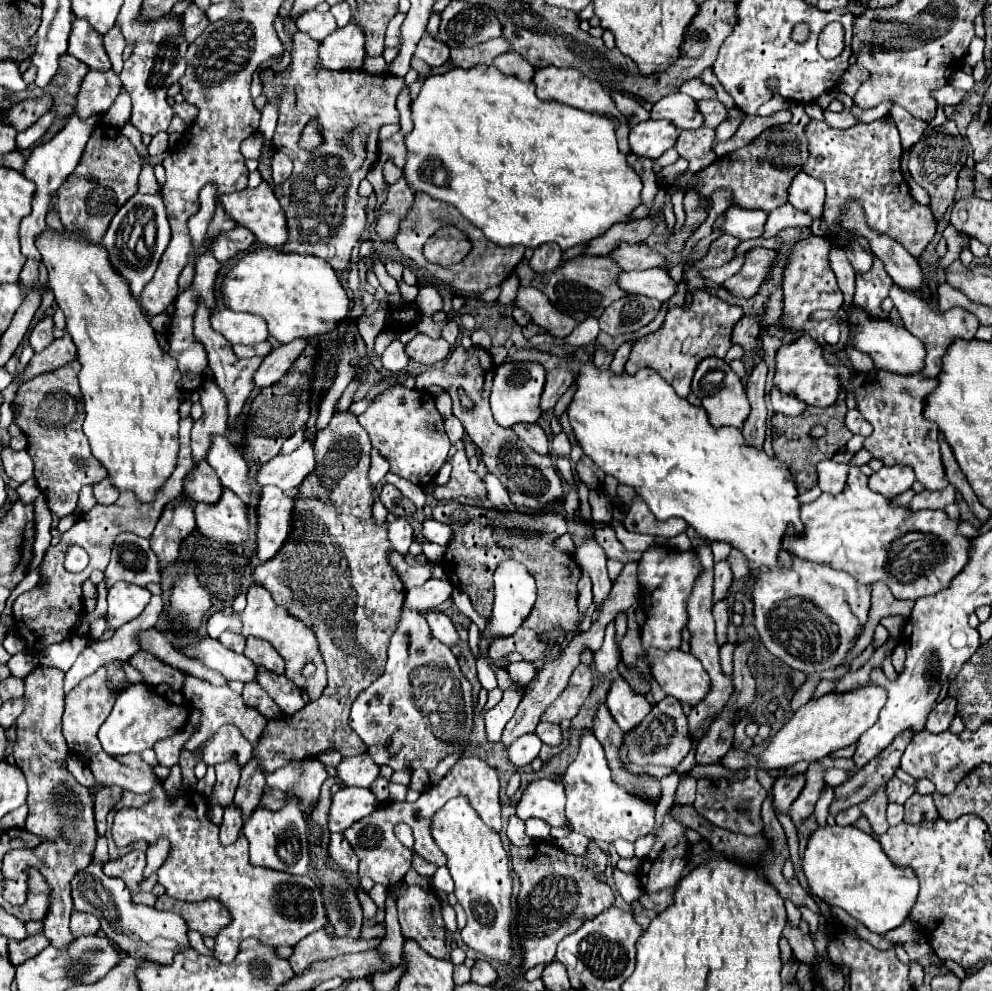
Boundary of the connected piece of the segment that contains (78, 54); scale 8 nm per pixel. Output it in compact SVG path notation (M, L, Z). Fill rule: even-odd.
M75 19L71 35L69 35L69 49L67 53L75 59L83 61L89 69L111 69L111 61L103 49L103 35L99 35L89 21Z

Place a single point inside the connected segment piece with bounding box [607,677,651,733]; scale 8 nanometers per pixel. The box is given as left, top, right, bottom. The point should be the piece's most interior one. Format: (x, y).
(628, 710)

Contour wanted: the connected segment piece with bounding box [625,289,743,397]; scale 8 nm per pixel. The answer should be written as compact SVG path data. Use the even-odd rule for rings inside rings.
M697 289L697 291L693 291L693 303L689 309L685 309L685 307L671 309L659 331L649 333L647 337L639 339L633 345L629 361L625 365L625 371L633 375L643 367L653 369L675 389L675 393L679 397L687 397L697 365L707 357L723 359L725 353L731 349L729 337L731 337L733 325L741 317L743 317L741 307L729 305L729 303L709 295L707 291Z

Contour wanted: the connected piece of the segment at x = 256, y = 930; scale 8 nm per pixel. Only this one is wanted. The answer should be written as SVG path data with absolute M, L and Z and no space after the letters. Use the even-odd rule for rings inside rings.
M161 783L157 785L157 789L153 789L153 795L155 795L155 799L145 805L149 811L147 811L147 815L143 815L143 827L135 827L135 837L127 839L119 847L125 847L125 845L135 843L139 839L145 839L147 843L153 843L159 837L167 837L171 841L169 863L165 863L159 869L159 883L165 887L165 893L169 897L179 899L179 901L203 901L203 899L209 899L209 897L219 899L229 909L229 913L233 917L231 925L225 927L215 939L215 951L213 951L215 959L219 959L221 963L233 961L235 955L237 955L239 943L247 937L261 937L261 941L265 941L267 945L273 945L273 947L281 947L281 945L295 947L303 937L307 937L309 933L325 927L327 917L325 917L321 893L319 893L319 889L317 889L317 885L313 883L311 877L277 873L273 869L261 869L261 867L249 865L249 843L245 841L245 835L241 835L237 843L233 843L229 847L223 847L219 843L219 827L215 827L207 819L207 801L205 801L203 795L185 793L183 797L171 799L163 791Z

